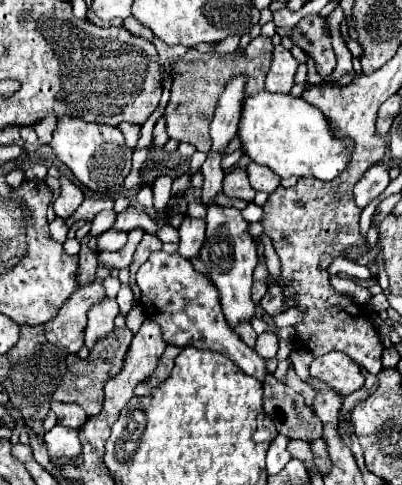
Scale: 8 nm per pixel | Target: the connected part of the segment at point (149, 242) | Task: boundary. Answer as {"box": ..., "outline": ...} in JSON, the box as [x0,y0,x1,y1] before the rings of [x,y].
{"box":[130,232,162,304],"outline":[[[146,232],[144,240],[138,244],[138,248],[136,248],[136,252],[134,252],[134,260],[132,260],[132,264],[130,264],[130,286],[132,286],[132,290],[134,290],[134,296],[136,296],[136,302],[138,302],[138,304],[140,304],[142,292],[140,292],[134,276],[136,276],[138,268],[148,260],[150,252],[154,252],[154,250],[162,250],[162,242],[160,242],[154,234],[148,234],[148,232]]]}

